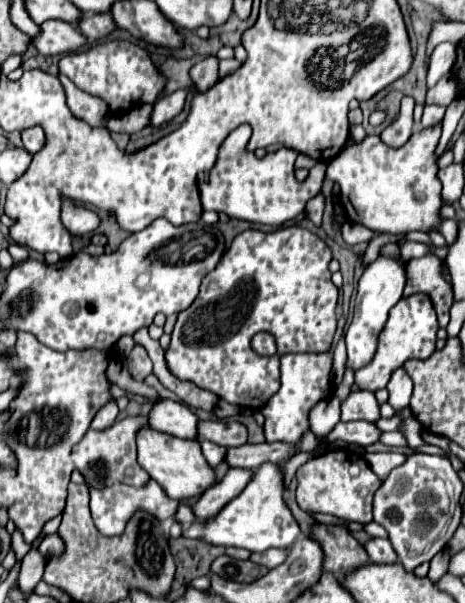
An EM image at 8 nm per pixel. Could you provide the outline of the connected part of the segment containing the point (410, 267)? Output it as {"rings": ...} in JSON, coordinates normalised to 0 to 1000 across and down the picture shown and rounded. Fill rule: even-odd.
{"rings":[[[935,421],[880,431],[871,438],[871,454],[871,491],[914,484],[927,491],[931,504],[966,504],[966,471],[948,458],[948,438]]]}

